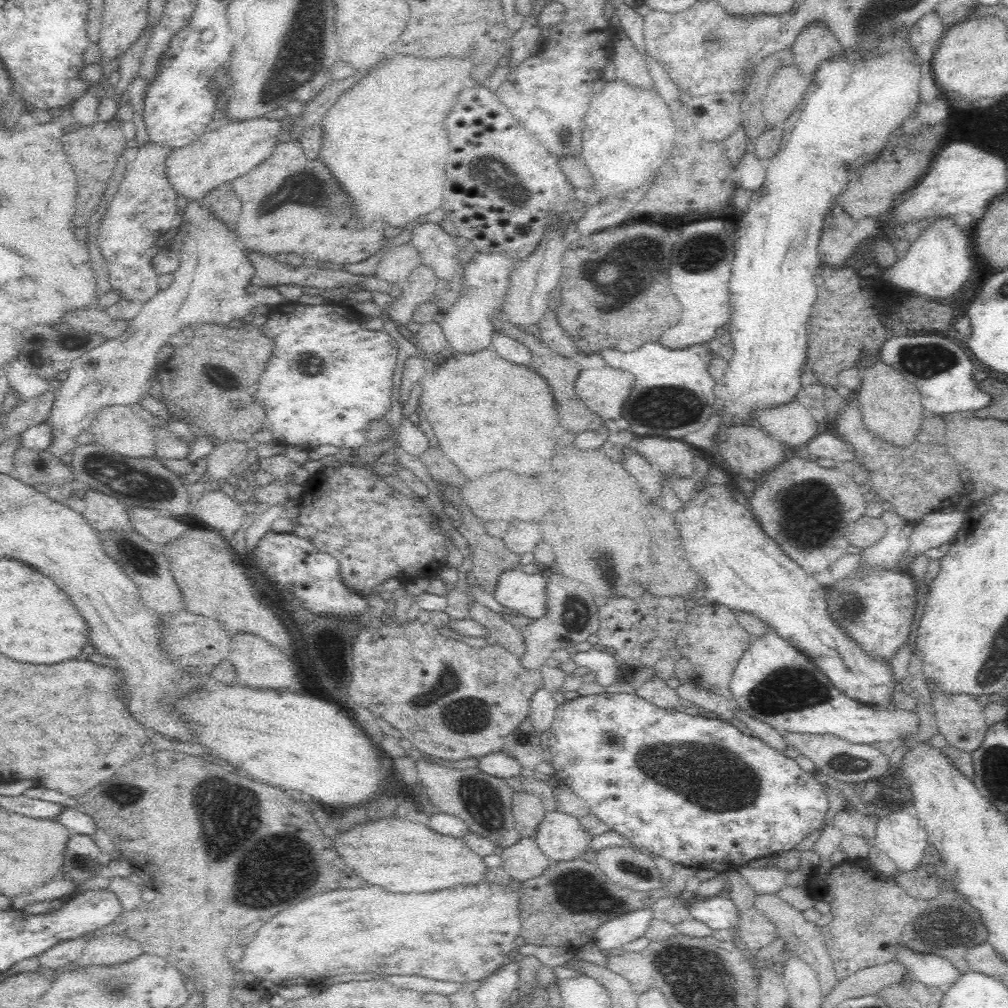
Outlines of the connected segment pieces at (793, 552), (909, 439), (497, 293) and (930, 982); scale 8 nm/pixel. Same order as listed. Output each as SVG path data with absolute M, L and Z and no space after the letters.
M784 458L756 482L745 504L762 531L776 540L780 550L798 562L808 575L832 567L847 554L842 506L838 502L838 468L825 468L804 458Z
M874 359L861 372L861 385L855 392L855 400L860 405L860 417L864 422L864 428L892 446L912 444L917 439L916 434L919 434L924 416L928 413L923 408L918 389L902 378L901 373L879 359Z
M476 251L469 262L462 266L462 284L455 303L439 322L449 351L466 354L488 348L495 330L491 320L498 310L502 310L509 276L518 261L503 252Z
M898 948L896 958L916 981L929 987L945 989L953 985L961 975L959 968L937 954L920 954L912 952L910 948Z

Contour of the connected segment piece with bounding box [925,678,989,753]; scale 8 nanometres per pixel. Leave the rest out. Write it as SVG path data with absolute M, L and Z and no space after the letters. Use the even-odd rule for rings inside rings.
M925 678L936 711L937 728L947 744L971 753L989 730L984 707L971 695L950 695Z

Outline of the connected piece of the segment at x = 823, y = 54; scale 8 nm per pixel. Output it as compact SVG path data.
M812 22L802 28L791 45L795 65L809 80L815 76L818 65L832 56L840 56L843 46L823 22Z

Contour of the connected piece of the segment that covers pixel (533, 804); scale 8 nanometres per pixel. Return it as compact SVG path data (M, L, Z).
M522 790L514 793L511 800L517 831L524 837L536 836L536 832L547 810L537 793Z

